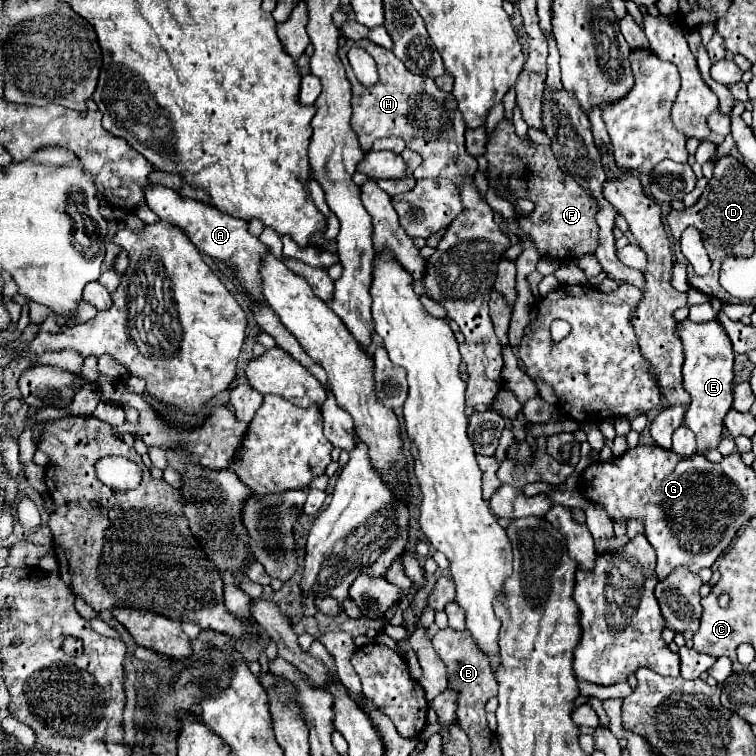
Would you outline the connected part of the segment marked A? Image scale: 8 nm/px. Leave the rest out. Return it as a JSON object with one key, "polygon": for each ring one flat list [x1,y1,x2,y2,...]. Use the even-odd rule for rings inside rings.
{"polygon":[[148,185,144,187,144,199,146,205,166,223,180,227,182,231,186,231,186,235,190,237,190,241,202,251,208,253,210,257,222,259,226,263,230,263,232,267,236,267,236,271,240,273,240,281,246,287,246,293,252,299,264,299,262,291,260,291,260,259,266,253,266,247,260,243,258,237,252,237,248,231,248,223,244,219,226,215,222,211,218,211,212,205,200,203,200,201,192,201,192,199,184,199,180,195,176,195,176,191,162,187,162,185]]}

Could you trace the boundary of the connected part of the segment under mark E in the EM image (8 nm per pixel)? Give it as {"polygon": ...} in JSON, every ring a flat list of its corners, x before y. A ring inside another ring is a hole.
{"polygon":[[690,319,680,321,676,327,682,343,684,343,684,389,690,393,690,407,684,417,684,425,696,435,698,453,706,453,708,449,716,449,722,441,724,431,724,415,732,409,734,403,734,351,728,343,728,335,724,335,724,327,716,321,708,323,692,323]]}

